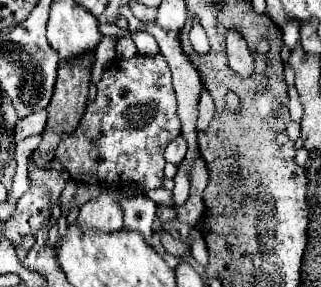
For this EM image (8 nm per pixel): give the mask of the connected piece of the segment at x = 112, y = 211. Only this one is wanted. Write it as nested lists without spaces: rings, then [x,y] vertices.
[[[103,190],[99,198],[81,206],[75,224],[85,230],[117,232],[123,226],[123,212],[117,204],[119,194],[113,190]]]

